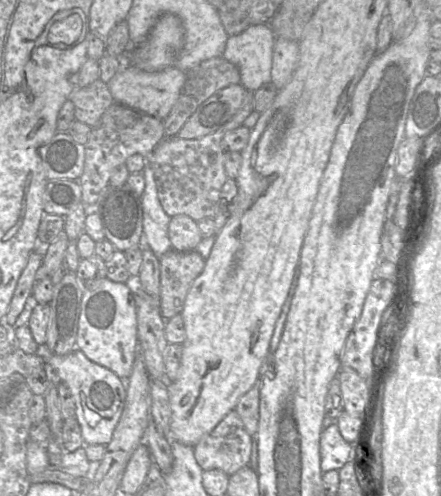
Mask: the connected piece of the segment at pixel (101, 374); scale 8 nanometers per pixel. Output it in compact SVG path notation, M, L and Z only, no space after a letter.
M43 344L38 345L37 354L43 357L53 378L70 390L84 444L108 445L124 408L128 379L121 379L110 369L89 360L78 348L65 355L56 355Z

